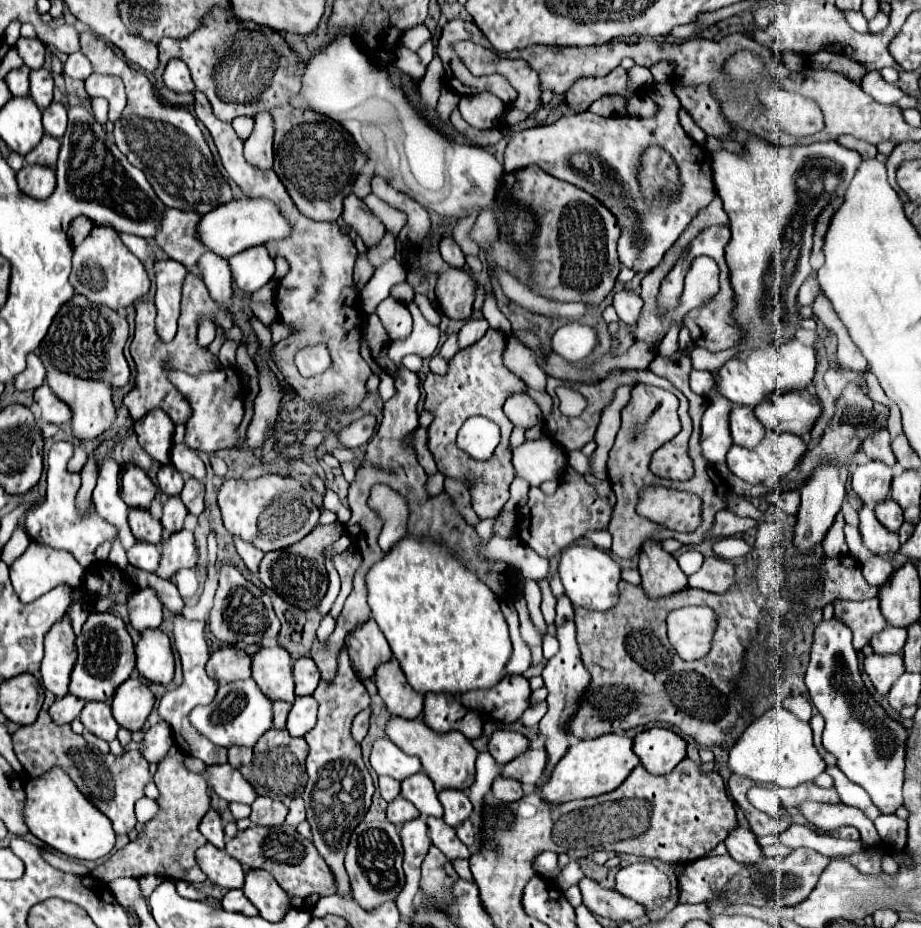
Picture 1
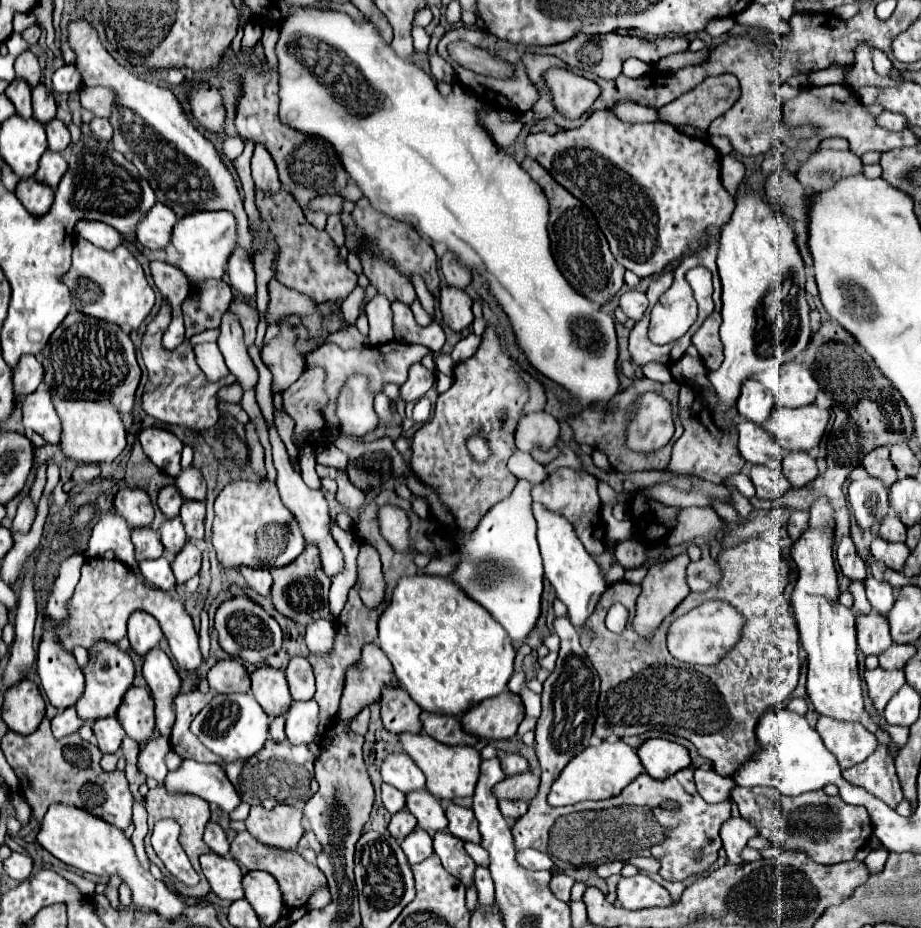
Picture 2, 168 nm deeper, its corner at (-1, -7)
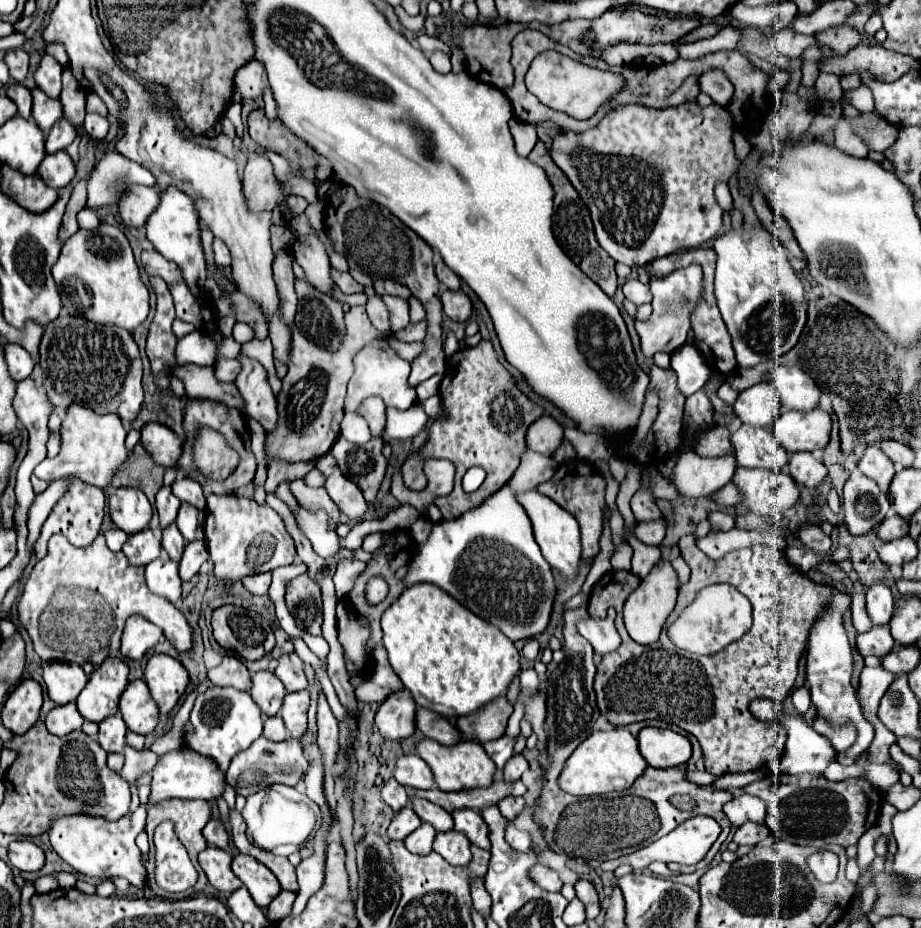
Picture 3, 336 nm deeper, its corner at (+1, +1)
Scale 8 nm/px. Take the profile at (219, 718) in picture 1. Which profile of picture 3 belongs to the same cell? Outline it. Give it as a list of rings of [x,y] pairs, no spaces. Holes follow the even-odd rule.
[[[213,686],[201,692],[195,698],[195,706],[191,710],[189,722],[193,726],[193,732],[187,734],[185,746],[217,762],[221,772],[227,772],[231,758],[247,750],[263,732],[263,718],[251,694],[235,690],[235,688]]]

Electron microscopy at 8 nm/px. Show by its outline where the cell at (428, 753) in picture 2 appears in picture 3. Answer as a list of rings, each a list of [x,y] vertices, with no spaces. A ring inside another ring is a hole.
[[[423,738],[417,744],[417,754],[431,766],[433,774],[435,774],[435,782],[437,788],[445,790],[445,792],[455,792],[455,790],[469,790],[469,788],[485,788],[493,782],[495,778],[495,768],[491,768],[491,758],[487,756],[487,752],[483,750],[483,746],[479,742],[467,742],[461,740],[455,746],[443,746],[435,740],[427,740]]]

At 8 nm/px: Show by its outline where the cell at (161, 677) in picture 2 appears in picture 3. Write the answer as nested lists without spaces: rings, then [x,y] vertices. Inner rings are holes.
[[[155,654],[147,662],[145,682],[161,714],[169,714],[177,706],[179,698],[185,694],[185,688],[189,684],[189,674],[179,660],[167,654]]]

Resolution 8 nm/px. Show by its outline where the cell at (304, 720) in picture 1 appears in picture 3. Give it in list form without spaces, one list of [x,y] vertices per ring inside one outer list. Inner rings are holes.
[[[309,690],[287,694],[281,706],[281,718],[291,734],[291,738],[301,738],[307,730],[307,708],[309,708]]]

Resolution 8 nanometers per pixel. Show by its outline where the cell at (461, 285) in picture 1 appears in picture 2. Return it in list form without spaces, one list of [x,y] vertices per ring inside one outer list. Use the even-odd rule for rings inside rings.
[[[445,286],[441,288],[441,296],[439,296],[439,308],[443,314],[443,322],[451,328],[451,330],[465,330],[471,322],[473,322],[473,312],[471,312],[471,298],[465,290],[453,288],[453,286]]]

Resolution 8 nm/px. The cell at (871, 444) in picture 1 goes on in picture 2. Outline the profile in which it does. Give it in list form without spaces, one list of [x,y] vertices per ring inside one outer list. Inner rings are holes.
[[[879,446],[879,448],[871,450],[871,452],[863,458],[863,466],[865,466],[865,470],[867,470],[871,476],[881,478],[887,488],[897,480],[897,474],[895,474],[893,462],[891,462],[891,458],[889,458],[889,448],[887,448],[887,446]]]

